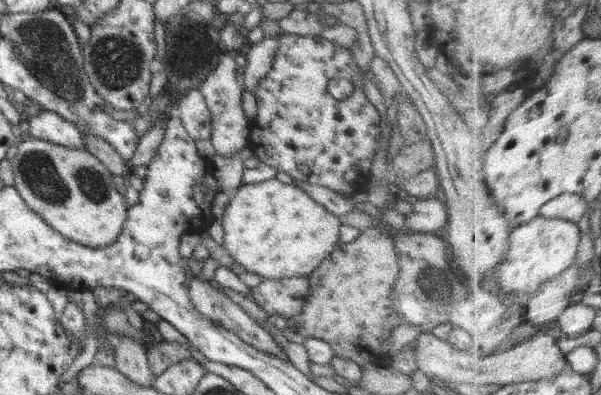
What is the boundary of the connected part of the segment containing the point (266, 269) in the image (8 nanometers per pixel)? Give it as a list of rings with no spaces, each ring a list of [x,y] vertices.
[[[274,177],[239,187],[224,209],[221,225],[224,248],[235,262],[276,281],[314,272],[339,243],[341,222],[296,183],[282,183]]]

